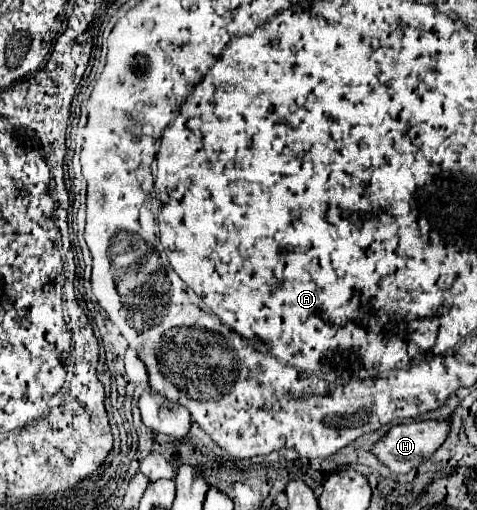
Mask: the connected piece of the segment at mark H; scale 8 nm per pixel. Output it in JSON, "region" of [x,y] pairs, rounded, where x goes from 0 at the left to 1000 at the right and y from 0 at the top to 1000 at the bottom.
{"region":[[[864,825],[864,829],[839,829],[826,833],[809,853],[801,853],[784,873],[780,873],[780,892],[813,916],[822,927],[851,931],[864,920],[872,920],[881,908],[901,900],[901,892],[931,869],[939,853],[939,825],[935,829],[914,829],[914,825]]]}

